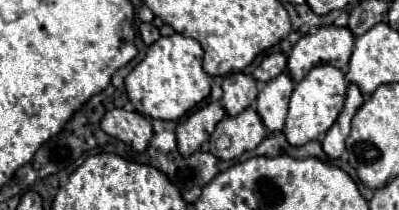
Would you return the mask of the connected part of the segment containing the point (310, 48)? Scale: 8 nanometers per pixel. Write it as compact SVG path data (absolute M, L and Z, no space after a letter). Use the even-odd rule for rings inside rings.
M318 28L314 34L306 34L294 44L292 52L288 54L288 76L294 82L300 82L308 70L318 64L342 68L348 64L352 48L354 36L348 28Z

